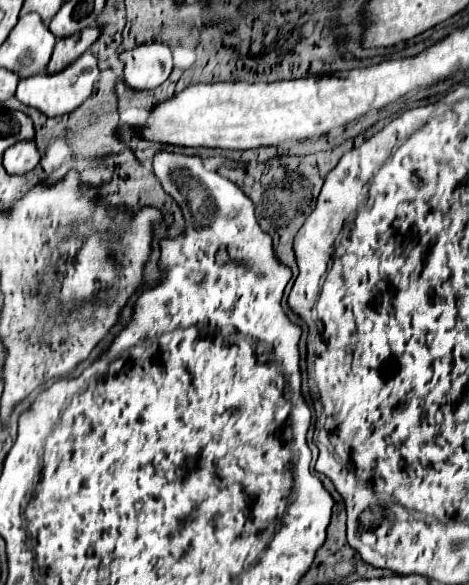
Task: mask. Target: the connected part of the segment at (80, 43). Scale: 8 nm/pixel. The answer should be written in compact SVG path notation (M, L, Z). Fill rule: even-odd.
M87 27L87 29L79 31L79 35L71 35L67 39L57 41L47 71L49 73L63 71L63 67L67 67L67 63L73 63L75 59L79 59L79 55L83 55L99 39L99 35L101 35L99 27ZM61 55L65 57L65 63L61 63Z

